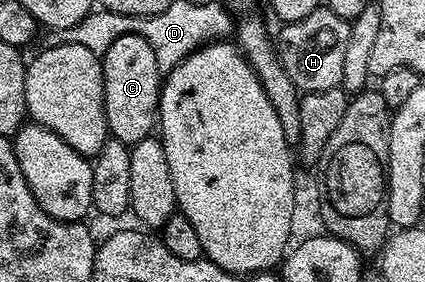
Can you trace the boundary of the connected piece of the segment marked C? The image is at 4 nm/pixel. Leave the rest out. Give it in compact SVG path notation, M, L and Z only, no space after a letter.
M119 35L115 43L104 46L101 57L105 118L112 140L132 147L147 139L158 128L163 75L155 63L155 51L143 35Z

